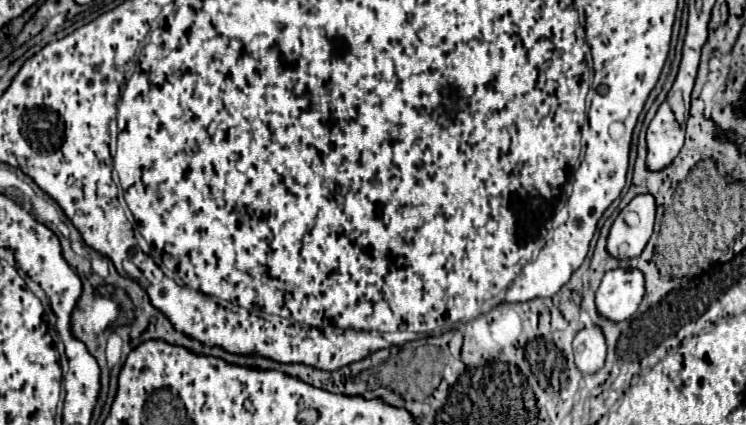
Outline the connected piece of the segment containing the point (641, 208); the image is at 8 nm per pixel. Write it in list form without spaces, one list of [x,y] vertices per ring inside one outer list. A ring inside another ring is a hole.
[[[652,194],[634,196],[634,200],[618,214],[610,228],[608,252],[614,258],[634,258],[648,244],[656,220],[656,202]]]

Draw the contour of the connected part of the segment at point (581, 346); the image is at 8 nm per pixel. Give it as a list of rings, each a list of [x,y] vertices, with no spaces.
[[[592,324],[578,330],[574,338],[574,360],[582,374],[592,374],[604,366],[606,360],[606,340],[600,326]]]

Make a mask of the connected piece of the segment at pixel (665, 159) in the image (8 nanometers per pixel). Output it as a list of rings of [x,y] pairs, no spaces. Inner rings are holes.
[[[664,102],[656,118],[648,126],[648,168],[650,170],[662,170],[666,168],[680,152],[684,144],[686,126],[680,124],[674,116],[674,110],[668,102]]]

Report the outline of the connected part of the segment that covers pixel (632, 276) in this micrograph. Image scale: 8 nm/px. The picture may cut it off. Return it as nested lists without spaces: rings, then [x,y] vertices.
[[[636,268],[608,270],[596,292],[598,312],[614,322],[630,318],[644,298],[644,274]]]

